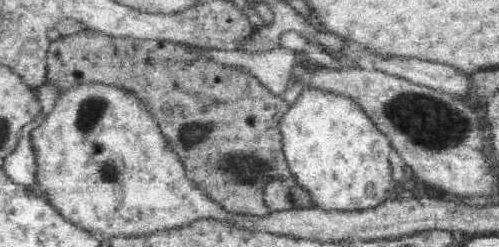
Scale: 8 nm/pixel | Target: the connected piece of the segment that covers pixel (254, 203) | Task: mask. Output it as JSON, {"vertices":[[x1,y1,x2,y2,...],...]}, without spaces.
{"vertices":[[82,30,76,34,62,36,56,41,52,41,49,44,47,52,47,64,46,64,46,82,56,87,57,100,60,99,65,93,68,93,73,87,80,87,81,85,106,85,122,89,126,91,128,95,138,99,144,109,150,113,162,133,162,139,166,141,168,149,172,150,178,155,183,167,185,168,185,175,188,180,191,180,196,187,202,189,209,198,212,198,215,202,218,202,223,208,226,208,229,212,235,214,252,214,253,216,266,216,270,214,270,211,266,209,264,205,264,191,266,184,272,180,272,178,280,178,284,176,284,168,286,168,286,162,284,162,284,153,282,151,282,136,279,130,280,119,284,117,290,110,291,104,286,102,283,95,275,96,266,86,262,85,248,70,236,71,231,66,216,65,208,61,208,58,204,58,199,54,197,47,189,50,190,46,184,44,176,44,175,42,166,42,165,40,138,40,136,38,111,38,105,34,99,32,92,32,91,30]]}

